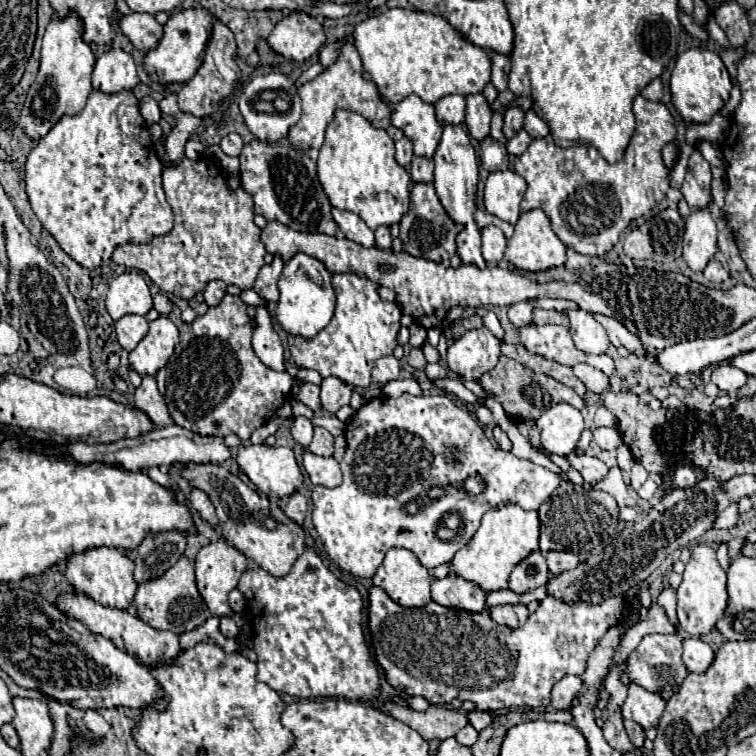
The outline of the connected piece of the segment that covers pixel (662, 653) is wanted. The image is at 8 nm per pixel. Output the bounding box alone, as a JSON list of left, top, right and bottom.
[625,632,687,700]

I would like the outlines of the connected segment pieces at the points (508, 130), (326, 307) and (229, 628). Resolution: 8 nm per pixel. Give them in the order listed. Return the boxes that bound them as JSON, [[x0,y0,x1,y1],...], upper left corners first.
[[503,104,525,138],[275,254,335,340],[219,618,239,638]]

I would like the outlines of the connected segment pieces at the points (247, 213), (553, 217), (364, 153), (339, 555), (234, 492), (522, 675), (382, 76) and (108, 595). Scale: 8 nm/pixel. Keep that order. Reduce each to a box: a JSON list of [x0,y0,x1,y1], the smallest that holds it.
[[113,156,265,300],[515,96,677,256],[317,108,409,230],[313,394,561,578],[181,464,305,576],[369,586,641,710],[353,8,491,104],[65,546,137,610]]

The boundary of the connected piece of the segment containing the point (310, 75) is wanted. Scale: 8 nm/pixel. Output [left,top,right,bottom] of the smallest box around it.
[295,63,325,87]

